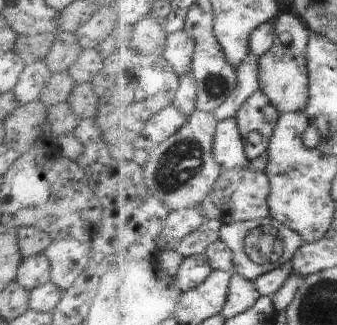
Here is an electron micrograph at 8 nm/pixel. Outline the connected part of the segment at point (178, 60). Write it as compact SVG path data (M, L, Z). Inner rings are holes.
M185 28L184 30L168 34L164 56L182 77L187 72L192 72L191 68L196 49L197 40Z

